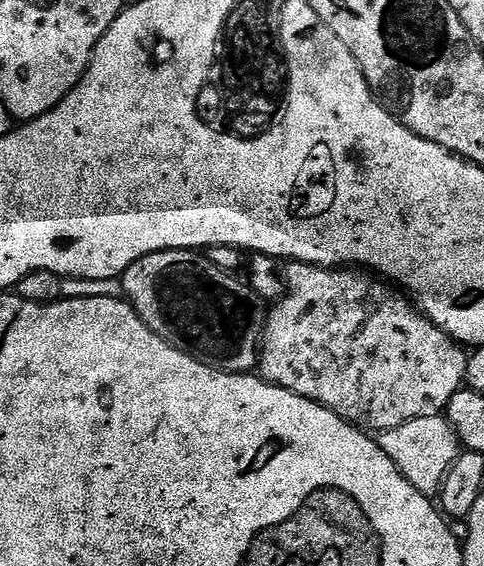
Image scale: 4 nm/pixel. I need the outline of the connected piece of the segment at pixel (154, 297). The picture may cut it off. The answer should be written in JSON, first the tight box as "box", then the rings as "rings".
{"box":[121,249,265,374],"rings":[[[170,249],[169,251],[157,251],[145,255],[141,259],[137,259],[137,263],[133,263],[123,272],[121,278],[123,282],[123,297],[135,308],[135,313],[139,318],[150,327],[150,329],[157,334],[161,339],[165,339],[173,347],[177,347],[185,355],[189,355],[193,359],[197,359],[201,363],[205,363],[209,367],[219,369],[222,373],[245,373],[250,374],[252,370],[258,366],[259,363],[259,347],[261,338],[263,336],[263,322],[265,320],[264,310],[261,306],[259,297],[252,294],[252,290],[241,280],[234,272],[227,272],[221,267],[215,266],[209,261],[206,255],[199,251],[192,251],[190,249]]]}

